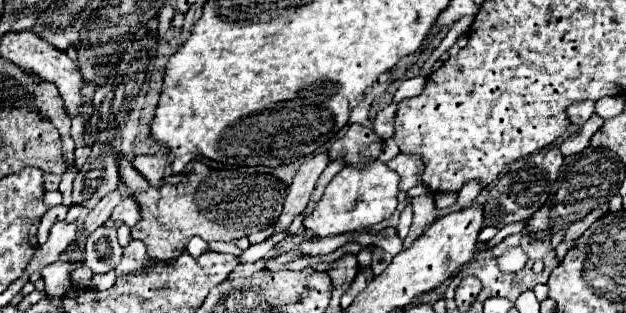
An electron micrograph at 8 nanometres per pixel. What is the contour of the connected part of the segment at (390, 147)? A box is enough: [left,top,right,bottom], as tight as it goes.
[378,140,400,162]

